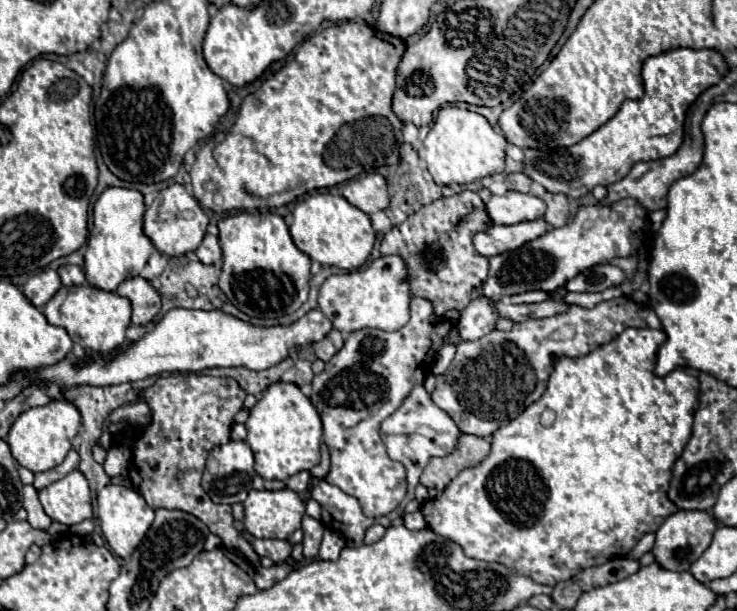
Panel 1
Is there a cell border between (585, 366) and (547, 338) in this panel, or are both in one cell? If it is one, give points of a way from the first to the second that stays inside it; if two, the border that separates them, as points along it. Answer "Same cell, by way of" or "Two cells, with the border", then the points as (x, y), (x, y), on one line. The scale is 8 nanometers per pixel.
Two cells, with the border (539, 400), (545, 392), (549, 377), (553, 372), (555, 363), (559, 359), (589, 355), (597, 347), (601, 347), (601, 345), (615, 339), (625, 329)

